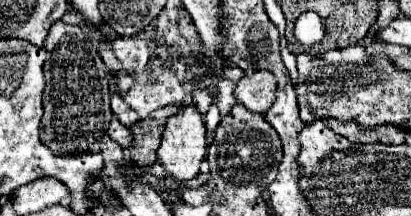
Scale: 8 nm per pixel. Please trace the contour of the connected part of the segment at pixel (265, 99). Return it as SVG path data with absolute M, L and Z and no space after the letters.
M267 70L247 72L235 86L235 100L249 112L265 114L275 100L275 78Z

